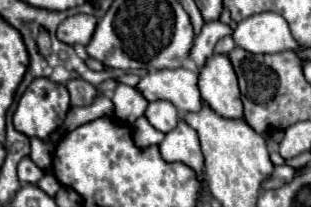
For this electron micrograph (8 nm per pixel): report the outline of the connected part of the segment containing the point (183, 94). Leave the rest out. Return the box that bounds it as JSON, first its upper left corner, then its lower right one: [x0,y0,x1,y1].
[136,69,202,113]

